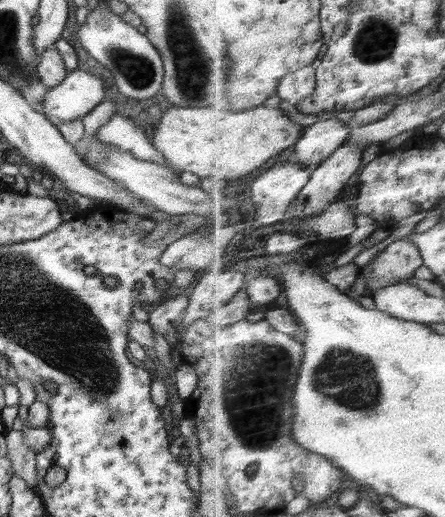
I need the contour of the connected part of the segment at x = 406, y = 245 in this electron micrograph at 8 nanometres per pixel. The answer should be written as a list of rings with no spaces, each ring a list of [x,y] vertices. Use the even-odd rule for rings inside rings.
[[[402,239],[390,244],[363,269],[370,281],[362,294],[371,295],[401,281],[416,277],[417,270],[425,266],[421,248],[411,240]]]

